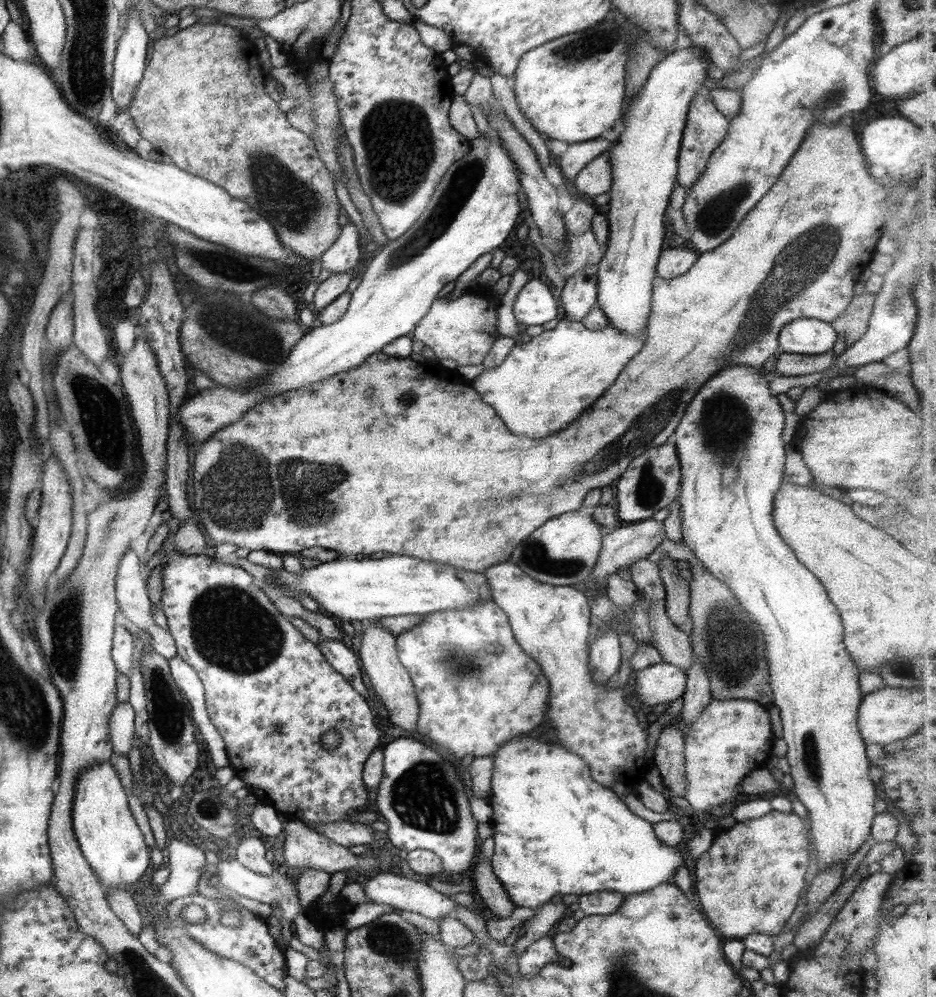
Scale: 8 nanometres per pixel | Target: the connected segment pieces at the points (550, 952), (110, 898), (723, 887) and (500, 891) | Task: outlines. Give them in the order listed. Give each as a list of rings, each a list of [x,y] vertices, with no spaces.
[[[544,936],[528,945],[524,954],[518,956],[519,974],[524,979],[539,976],[542,967],[557,959],[553,940]]]
[[[107,887],[106,898],[112,912],[125,924],[130,934],[138,935],[142,929],[142,915],[128,888]]]
[[[771,810],[754,820],[737,822],[732,828],[718,831],[712,846],[696,860],[696,892],[709,925],[721,937],[743,939],[750,934],[775,937],[787,926],[808,879],[811,850],[807,824],[794,812]]]
[[[479,857],[474,868],[474,879],[472,880],[475,891],[493,914],[503,919],[512,914],[515,904],[510,900],[508,893],[495,875],[492,863],[486,857]]]

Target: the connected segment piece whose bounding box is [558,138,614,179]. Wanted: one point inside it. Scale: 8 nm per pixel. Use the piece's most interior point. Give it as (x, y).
(573, 160)

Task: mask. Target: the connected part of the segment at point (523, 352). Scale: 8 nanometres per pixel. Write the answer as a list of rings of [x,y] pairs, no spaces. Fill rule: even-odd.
[[[563,318],[555,329],[545,330],[527,343],[516,343],[497,367],[486,367],[470,385],[489,404],[512,434],[544,438],[565,429],[581,412],[593,405],[614,384],[634,355],[644,347],[645,330],[626,336],[609,324],[604,330],[588,330],[581,322]]]

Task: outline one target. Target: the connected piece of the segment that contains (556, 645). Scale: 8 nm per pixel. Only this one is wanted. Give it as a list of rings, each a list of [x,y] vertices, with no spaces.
[[[511,561],[494,564],[484,570],[488,581],[492,600],[507,615],[511,630],[522,647],[541,667],[543,675],[550,684],[550,701],[547,704],[547,716],[544,721],[550,722],[556,728],[556,742],[568,748],[574,754],[580,754],[588,766],[592,768],[592,778],[602,786],[610,788],[616,782],[624,782],[634,788],[646,776],[648,767],[653,761],[646,761],[644,754],[648,748],[646,738],[648,730],[644,731],[635,715],[634,706],[626,701],[622,686],[614,684],[598,685],[594,683],[589,665],[589,636],[591,635],[591,613],[589,596],[585,596],[582,587],[553,586],[542,584],[534,578],[526,576]]]

